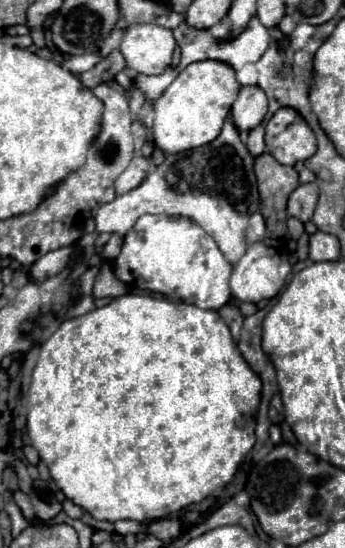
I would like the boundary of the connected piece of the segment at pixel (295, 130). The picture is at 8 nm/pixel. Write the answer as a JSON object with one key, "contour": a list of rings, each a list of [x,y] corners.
{"contour":[[[278,109],[266,123],[264,137],[268,153],[280,165],[294,165],[306,161],[316,151],[316,139],[306,127],[304,119],[292,109]]]}

